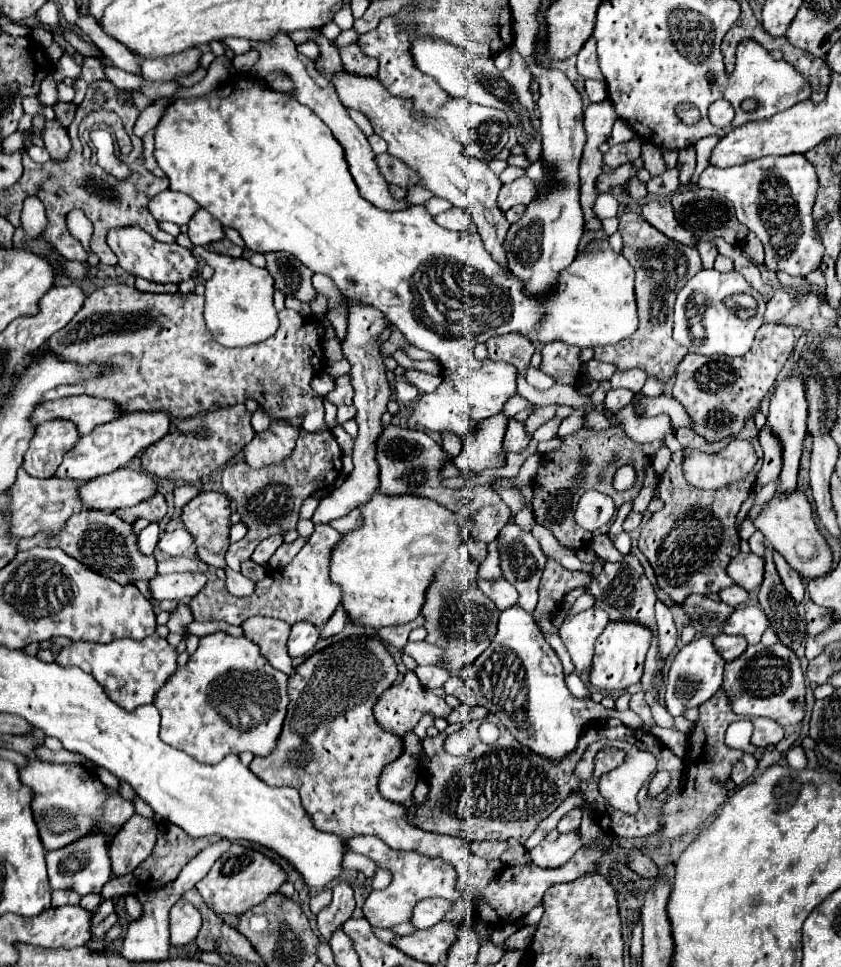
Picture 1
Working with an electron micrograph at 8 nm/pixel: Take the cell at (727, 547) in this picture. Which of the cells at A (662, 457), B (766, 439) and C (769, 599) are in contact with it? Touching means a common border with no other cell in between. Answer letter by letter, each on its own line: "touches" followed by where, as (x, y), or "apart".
A: touches (666, 466)
B: touches (758, 439)
C: apart

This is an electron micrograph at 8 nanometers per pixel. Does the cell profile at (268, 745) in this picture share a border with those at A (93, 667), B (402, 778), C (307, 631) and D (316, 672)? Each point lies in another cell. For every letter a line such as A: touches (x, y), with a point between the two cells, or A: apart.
A: touches (162, 684)
B: apart
C: apart
D: touches (283, 721)

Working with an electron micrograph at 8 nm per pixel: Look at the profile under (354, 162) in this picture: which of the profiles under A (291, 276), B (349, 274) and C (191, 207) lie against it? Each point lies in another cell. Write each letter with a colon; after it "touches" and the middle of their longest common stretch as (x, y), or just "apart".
A: apart
B: touches (344, 157)
C: apart

